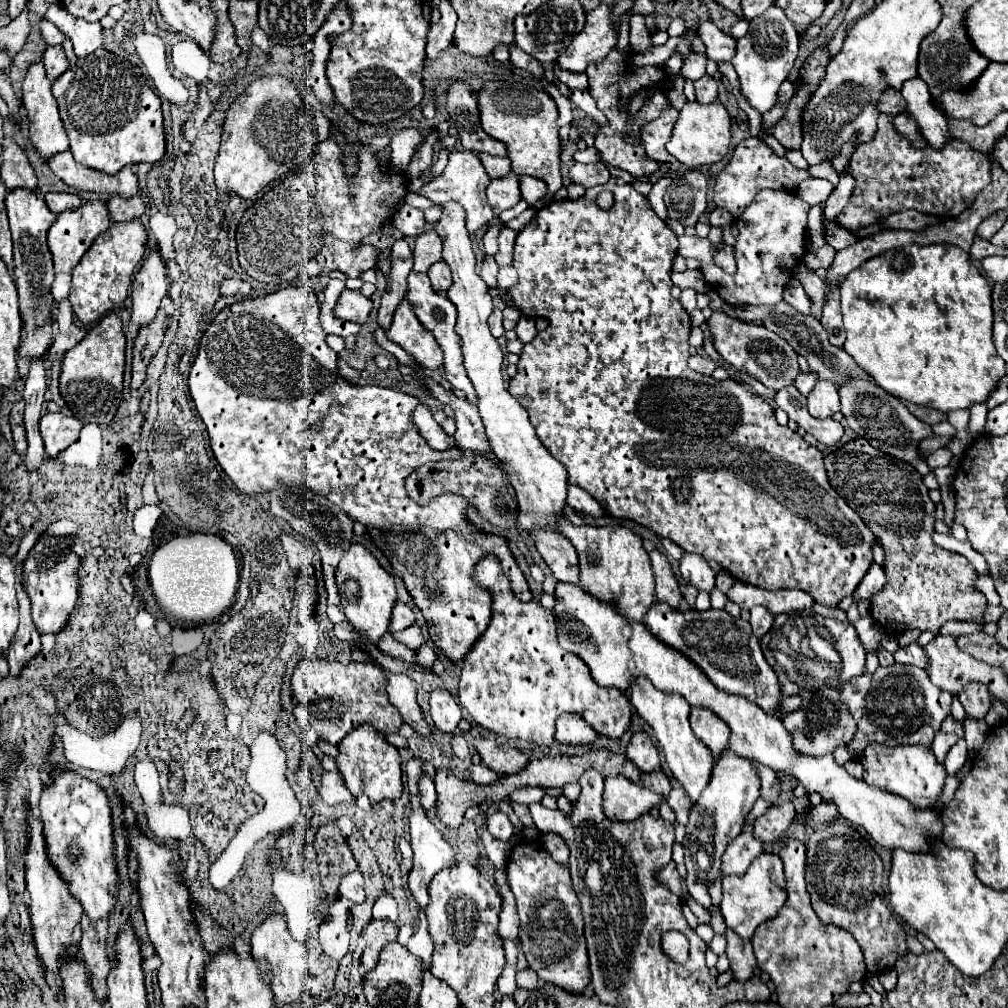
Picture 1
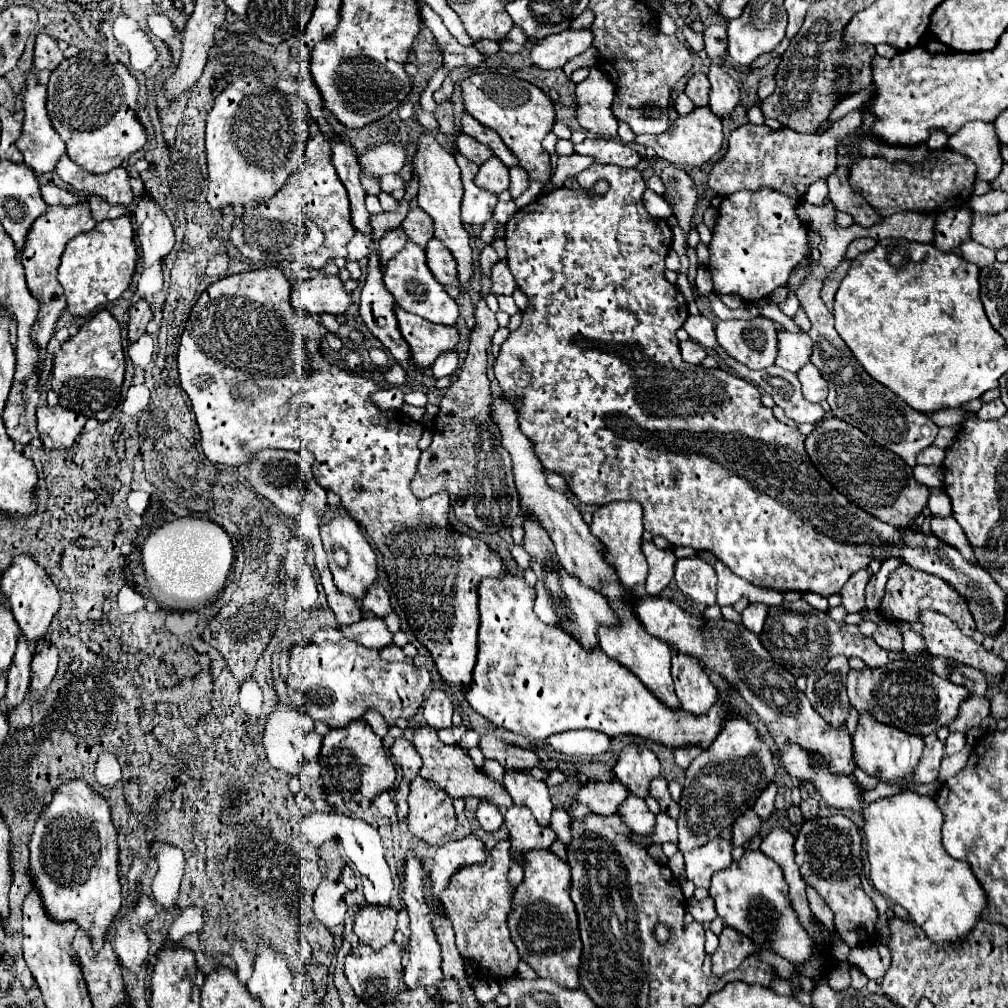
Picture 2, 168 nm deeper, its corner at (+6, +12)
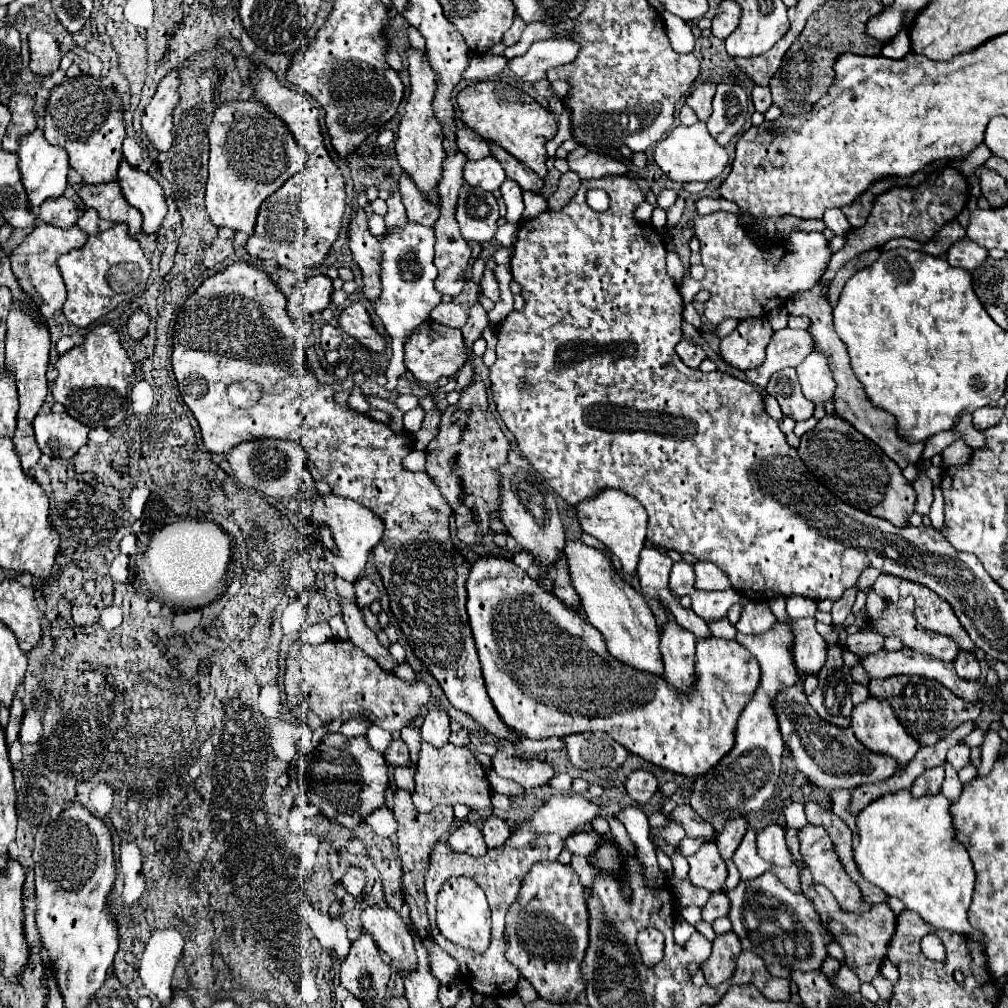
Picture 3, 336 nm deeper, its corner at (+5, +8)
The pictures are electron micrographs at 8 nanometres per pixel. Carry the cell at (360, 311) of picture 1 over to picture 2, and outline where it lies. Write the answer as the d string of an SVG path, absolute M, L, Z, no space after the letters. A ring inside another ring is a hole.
M318 274L316 278L294 286L292 304L310 314L346 314L352 304L352 294L344 288L340 276Z

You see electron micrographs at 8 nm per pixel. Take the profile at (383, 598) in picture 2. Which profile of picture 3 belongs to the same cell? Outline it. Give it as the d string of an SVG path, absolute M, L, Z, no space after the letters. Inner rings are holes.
M361 576L361 578L353 584L353 588L355 588L355 600L357 600L359 606L369 606L373 600L379 598L377 586L375 586L373 580L367 578L367 576Z

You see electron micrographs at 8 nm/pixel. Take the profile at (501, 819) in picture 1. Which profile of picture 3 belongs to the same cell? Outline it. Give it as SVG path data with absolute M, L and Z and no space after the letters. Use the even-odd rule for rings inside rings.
M489 816L483 822L483 838L485 838L487 848L503 846L509 840L509 836L511 836L511 828L509 828L509 824L503 818Z

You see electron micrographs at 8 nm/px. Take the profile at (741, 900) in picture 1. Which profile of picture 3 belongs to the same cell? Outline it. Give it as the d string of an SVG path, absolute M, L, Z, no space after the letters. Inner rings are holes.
M775 874L759 876L729 890L733 932L739 936L743 950L755 952L765 962L777 962L791 970L819 970L827 958L827 944L835 938L829 928L821 922L821 916L815 912L813 902L803 892L789 890Z

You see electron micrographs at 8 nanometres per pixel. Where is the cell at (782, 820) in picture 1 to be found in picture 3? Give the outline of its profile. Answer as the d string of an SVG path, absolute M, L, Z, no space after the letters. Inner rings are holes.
M733 818L733 820L725 822L723 830L715 838L715 844L719 848L719 854L721 854L721 858L725 862L731 860L731 856L737 850L737 846L739 846L739 842L741 842L741 838L743 838L745 832L747 832L745 818Z

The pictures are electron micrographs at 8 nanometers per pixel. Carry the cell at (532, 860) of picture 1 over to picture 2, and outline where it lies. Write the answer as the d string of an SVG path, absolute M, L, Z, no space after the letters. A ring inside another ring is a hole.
M526 850L524 880L514 892L514 906L508 914L508 928L520 958L540 976L564 988L578 988L580 934L578 916L570 898L570 866L550 850Z

